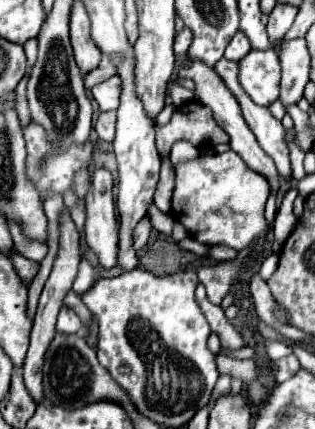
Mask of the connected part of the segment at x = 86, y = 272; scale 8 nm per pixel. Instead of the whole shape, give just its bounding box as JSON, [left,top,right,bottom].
[72,260,96,294]

